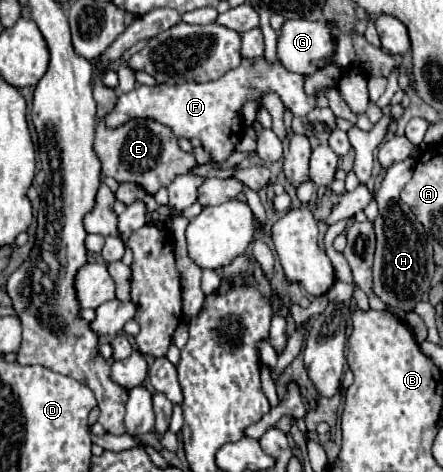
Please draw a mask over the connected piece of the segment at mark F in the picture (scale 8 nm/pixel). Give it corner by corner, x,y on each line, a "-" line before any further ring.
242,59
242,65
234,71
228,71
222,79
210,81
210,83
180,83
180,85
154,85
144,87
136,85
130,93
120,93
118,103
114,105
114,111
106,115
104,123
106,127
114,129
122,123
128,123
130,119
154,119
166,127
172,129
172,133
180,139
200,139
204,149
210,153
214,161
224,161
228,155
232,155
234,145
240,141
244,129
242,129
242,105
248,99
262,97
268,89
276,91
286,107
294,113
294,117
304,117
310,109
316,107
316,99
308,97
304,93
304,77
298,73
286,71
280,61
274,65
268,65
266,59
258,59
256,63
250,63
248,59

